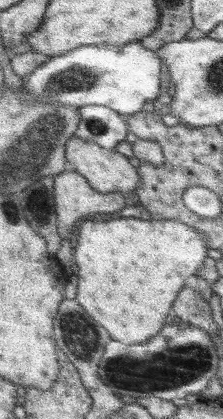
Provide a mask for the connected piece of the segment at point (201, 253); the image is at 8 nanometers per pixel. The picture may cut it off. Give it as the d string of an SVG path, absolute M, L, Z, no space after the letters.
M120 217L107 221L86 221L74 238L74 259L77 262L77 298L87 314L97 320L113 340L139 344L155 336L171 310L173 300L189 276L195 276L207 260L207 237L199 229L176 220L143 220Z

